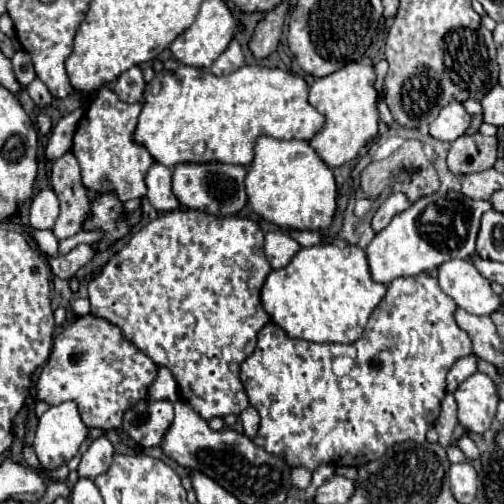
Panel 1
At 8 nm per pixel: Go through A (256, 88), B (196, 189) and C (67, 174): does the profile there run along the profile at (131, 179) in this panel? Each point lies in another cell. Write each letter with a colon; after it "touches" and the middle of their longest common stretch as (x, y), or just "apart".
A: touches (133, 134)
B: apart
C: touches (79, 169)

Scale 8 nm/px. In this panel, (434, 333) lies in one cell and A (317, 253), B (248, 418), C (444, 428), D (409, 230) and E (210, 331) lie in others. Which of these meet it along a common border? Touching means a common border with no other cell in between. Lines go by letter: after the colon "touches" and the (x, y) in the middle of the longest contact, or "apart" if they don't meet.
A: touches (331, 342)
B: touches (259, 416)
C: touches (440, 409)
D: touches (407, 276)
E: touches (244, 360)

